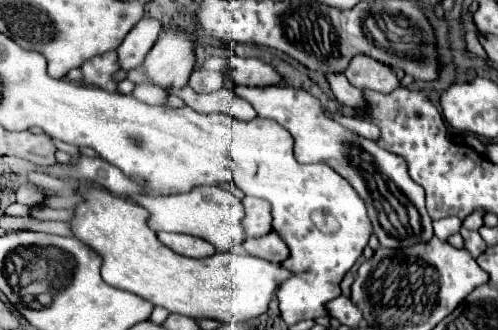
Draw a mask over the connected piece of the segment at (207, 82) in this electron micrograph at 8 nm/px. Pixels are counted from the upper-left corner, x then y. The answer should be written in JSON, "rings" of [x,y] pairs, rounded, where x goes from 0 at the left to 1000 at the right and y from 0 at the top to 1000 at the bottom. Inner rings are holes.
{"rings":[[[392,212],[380,236],[380,261],[392,279],[428,279],[448,261],[448,230],[440,218],[420,218],[420,212]]]}

